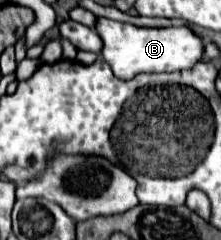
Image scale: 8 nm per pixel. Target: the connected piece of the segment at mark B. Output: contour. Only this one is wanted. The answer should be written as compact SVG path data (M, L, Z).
M97 19L97 35L103 39L101 57L111 65L115 77L133 79L139 73L163 73L193 69L203 57L203 41L189 27L147 29L111 19Z

